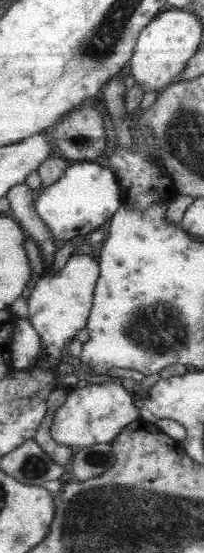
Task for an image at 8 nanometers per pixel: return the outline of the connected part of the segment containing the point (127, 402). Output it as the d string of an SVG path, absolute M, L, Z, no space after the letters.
M120 381L73 387L66 401L53 411L51 436L54 441L74 449L90 447L95 443L109 444L129 423L141 417L140 410L134 404L135 400Z

